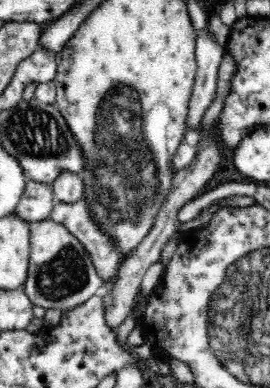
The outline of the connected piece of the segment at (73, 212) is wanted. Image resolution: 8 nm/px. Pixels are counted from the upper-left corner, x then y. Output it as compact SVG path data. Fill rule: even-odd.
M53 197L53 208L49 218L64 225L72 236L84 245L103 285L116 278L124 256L120 256L118 247L106 232L96 227L94 217L88 209L88 201L66 203Z

